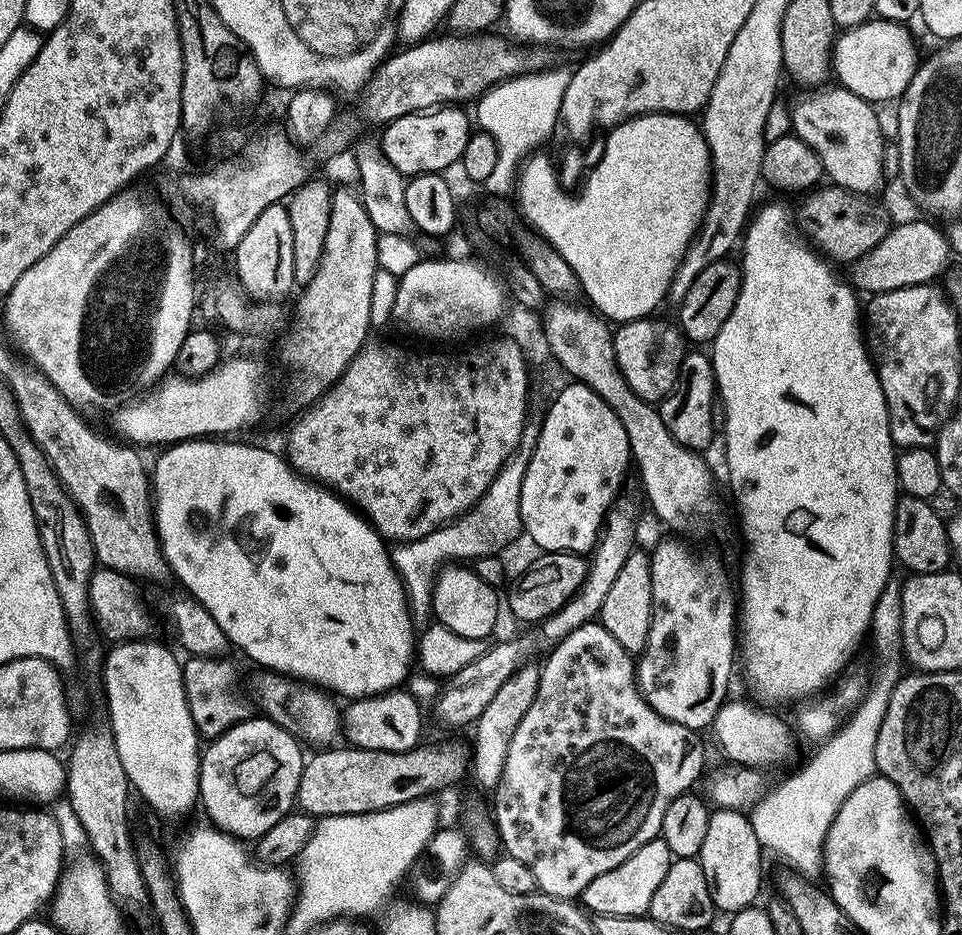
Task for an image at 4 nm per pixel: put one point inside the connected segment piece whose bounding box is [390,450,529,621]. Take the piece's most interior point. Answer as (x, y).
(495, 520)

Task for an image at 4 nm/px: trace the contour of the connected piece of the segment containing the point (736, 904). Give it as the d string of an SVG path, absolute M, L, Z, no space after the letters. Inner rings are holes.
M716 808L709 815L706 836L698 855L702 874L706 874L706 886L710 886L710 898L713 909L720 908L725 914L741 912L743 908L753 907L757 903L756 895L760 892L760 855L762 849L752 829L752 821L743 811L730 808Z

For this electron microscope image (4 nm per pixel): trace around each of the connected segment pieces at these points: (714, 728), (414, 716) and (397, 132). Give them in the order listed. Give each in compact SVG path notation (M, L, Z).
M735 698L725 700L710 725L710 733L716 739L717 746L726 759L733 760L731 763L741 768L765 770L771 764L786 763L792 756L792 736L794 737L789 723L787 726L784 721L779 720L772 713L775 711L752 704Z
M393 689L382 695L357 697L349 704L342 712L342 736L351 747L402 752L421 743L422 706L409 691Z
M460 106L435 107L431 111L406 114L383 125L378 147L382 155L405 178L421 176L427 172L447 173L447 168L459 165L466 150L466 142L474 131L473 121Z

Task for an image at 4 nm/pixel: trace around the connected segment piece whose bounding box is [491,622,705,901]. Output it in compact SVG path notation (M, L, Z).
M599 622L578 626L561 641L553 643L546 656L548 657L540 668L540 684L532 708L518 722L517 729L514 730L514 738L508 747L506 766L502 770L502 778L496 783L494 789L496 801L492 804L491 815L494 817L496 835L503 851L507 855L518 858L518 862L522 862L522 866L526 866L530 874L534 874L537 889L546 896L575 901L583 897L586 886L590 886L590 882L594 882L598 874L606 874L606 870L614 870L614 866L626 862L626 858L630 858L634 850L638 850L646 842L660 836L660 827L667 807L680 795L695 789L696 779L700 775L701 777L705 775L704 744L700 741L701 733L697 729L664 720L645 702L644 695L636 686L636 665L633 657L626 650L622 650L622 646L618 646L618 642Z

